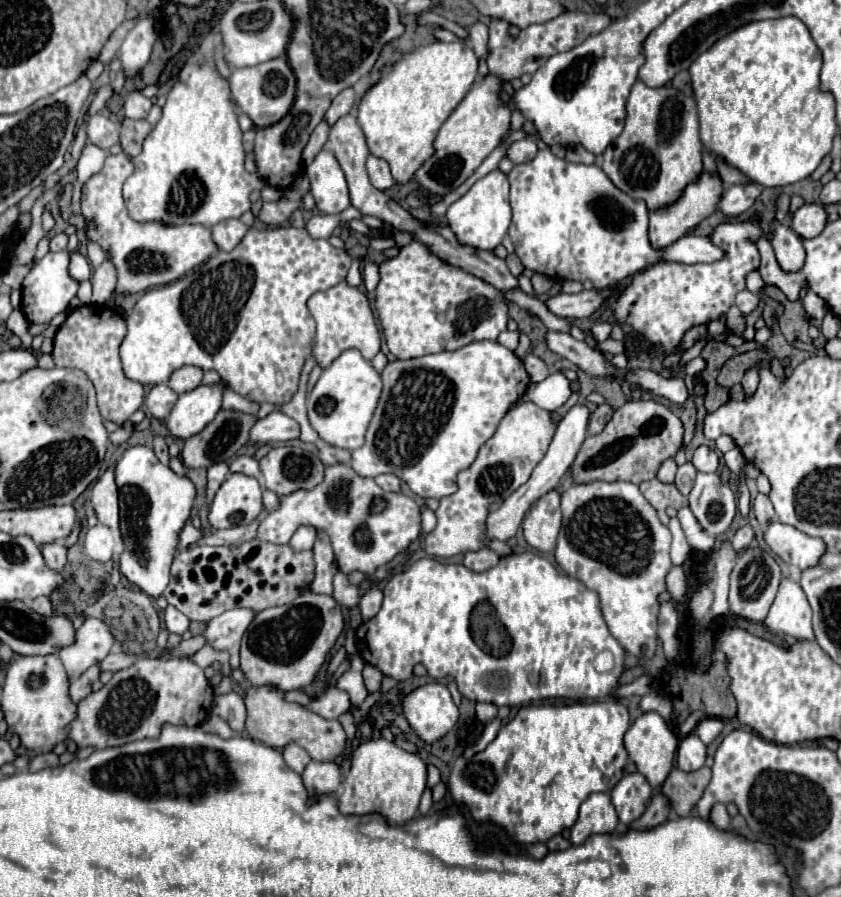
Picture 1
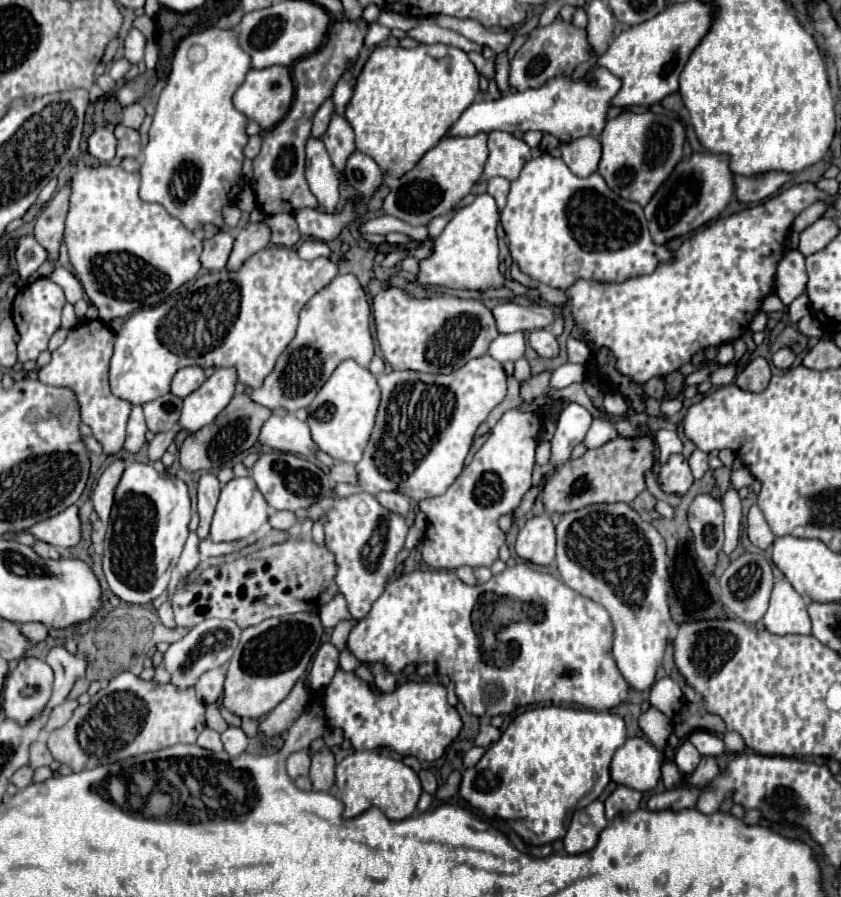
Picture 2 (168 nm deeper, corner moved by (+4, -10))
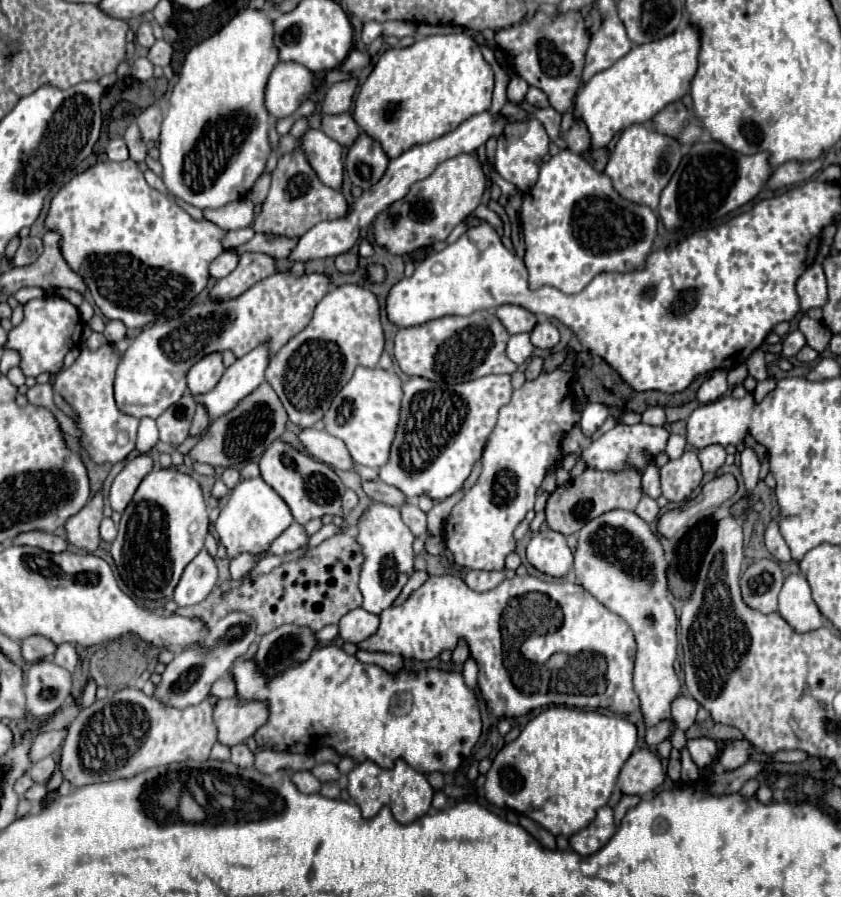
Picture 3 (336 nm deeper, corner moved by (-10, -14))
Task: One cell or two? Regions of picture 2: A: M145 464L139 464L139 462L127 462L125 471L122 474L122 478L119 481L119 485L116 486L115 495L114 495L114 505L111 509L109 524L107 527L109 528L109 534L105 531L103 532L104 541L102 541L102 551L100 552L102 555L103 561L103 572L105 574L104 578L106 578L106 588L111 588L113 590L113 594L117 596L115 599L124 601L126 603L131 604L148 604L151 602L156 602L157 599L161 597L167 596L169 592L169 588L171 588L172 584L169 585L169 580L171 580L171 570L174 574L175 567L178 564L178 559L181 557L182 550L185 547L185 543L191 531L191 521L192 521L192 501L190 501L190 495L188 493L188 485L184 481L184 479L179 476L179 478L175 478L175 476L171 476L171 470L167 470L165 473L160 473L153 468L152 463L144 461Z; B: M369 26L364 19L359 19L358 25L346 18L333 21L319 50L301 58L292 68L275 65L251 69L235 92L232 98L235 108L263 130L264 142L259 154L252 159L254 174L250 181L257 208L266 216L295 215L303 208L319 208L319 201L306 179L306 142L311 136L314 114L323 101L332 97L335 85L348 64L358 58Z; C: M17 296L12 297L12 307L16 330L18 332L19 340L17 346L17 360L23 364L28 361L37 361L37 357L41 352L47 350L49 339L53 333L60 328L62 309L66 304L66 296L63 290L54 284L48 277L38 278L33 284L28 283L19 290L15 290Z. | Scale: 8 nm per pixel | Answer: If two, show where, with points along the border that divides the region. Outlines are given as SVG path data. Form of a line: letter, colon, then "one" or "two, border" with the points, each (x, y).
A: one
B: two, border (291, 68), (293, 84), (291, 104), (285, 115), (273, 127), (263, 132)
C: one

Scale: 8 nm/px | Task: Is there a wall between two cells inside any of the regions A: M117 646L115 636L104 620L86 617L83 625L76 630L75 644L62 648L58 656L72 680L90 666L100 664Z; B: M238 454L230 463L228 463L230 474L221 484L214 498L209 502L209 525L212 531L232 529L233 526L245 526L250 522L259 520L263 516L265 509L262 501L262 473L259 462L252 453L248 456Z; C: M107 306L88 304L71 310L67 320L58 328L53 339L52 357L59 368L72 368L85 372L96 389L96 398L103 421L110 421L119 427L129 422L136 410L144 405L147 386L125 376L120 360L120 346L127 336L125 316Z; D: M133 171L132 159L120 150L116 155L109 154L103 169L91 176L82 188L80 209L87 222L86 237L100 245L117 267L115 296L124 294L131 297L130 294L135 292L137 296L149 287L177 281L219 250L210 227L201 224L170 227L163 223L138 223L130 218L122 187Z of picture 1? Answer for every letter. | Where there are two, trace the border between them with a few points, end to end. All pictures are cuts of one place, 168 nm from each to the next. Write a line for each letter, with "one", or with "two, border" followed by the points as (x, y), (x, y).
A: one
B: two, border (230, 473), (244, 473), (260, 482)
C: one
D: one

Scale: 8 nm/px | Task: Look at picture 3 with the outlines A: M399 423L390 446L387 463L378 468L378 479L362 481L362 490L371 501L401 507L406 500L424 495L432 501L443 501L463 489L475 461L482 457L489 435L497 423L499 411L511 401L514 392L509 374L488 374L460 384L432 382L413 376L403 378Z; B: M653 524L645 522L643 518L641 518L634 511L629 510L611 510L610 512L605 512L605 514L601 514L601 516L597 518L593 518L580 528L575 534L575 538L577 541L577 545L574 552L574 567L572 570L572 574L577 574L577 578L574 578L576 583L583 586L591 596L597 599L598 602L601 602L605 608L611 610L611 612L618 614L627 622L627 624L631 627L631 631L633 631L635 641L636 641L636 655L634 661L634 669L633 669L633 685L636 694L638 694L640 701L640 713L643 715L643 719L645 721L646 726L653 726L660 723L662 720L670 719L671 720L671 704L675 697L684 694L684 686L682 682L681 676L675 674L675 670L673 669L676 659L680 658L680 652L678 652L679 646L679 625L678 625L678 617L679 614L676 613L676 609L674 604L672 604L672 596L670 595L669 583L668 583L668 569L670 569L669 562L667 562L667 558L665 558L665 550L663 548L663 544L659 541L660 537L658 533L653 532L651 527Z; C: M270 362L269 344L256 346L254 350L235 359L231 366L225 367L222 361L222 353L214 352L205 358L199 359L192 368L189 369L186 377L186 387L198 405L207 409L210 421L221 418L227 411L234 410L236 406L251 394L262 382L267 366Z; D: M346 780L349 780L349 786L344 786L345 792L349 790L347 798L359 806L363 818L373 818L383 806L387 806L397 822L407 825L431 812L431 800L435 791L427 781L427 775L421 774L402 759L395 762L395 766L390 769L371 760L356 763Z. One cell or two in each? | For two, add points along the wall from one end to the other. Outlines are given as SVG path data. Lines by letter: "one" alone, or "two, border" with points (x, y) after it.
A: two, border (377, 479), (381, 479), (389, 485), (394, 485), (407, 499)
B: one
C: two, border (226, 367), (211, 389), (194, 395)
D: one

